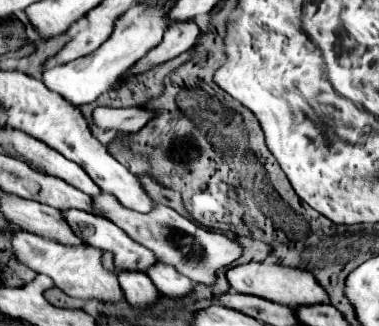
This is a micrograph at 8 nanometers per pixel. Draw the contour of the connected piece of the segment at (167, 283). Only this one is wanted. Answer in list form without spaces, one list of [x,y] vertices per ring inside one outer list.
[[[155,261],[155,263],[149,267],[147,275],[149,275],[149,279],[153,281],[153,285],[155,285],[161,293],[165,293],[165,295],[169,295],[169,297],[173,297],[173,299],[185,297],[185,295],[191,291],[191,287],[193,287],[189,277],[185,277],[185,275],[179,273],[173,265],[167,265],[167,263],[163,263],[163,261]]]

